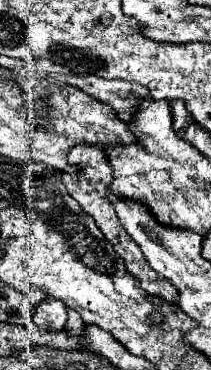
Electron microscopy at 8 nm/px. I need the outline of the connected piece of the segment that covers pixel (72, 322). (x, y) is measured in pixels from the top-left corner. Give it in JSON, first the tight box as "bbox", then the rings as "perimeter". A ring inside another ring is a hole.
{"bbox":[66,309,84,335],"perimeter":[[[68,309],[66,331],[68,331],[70,335],[78,335],[80,331],[84,331],[84,323],[80,323],[80,315],[76,315],[76,311],[72,311],[72,309]]]}

